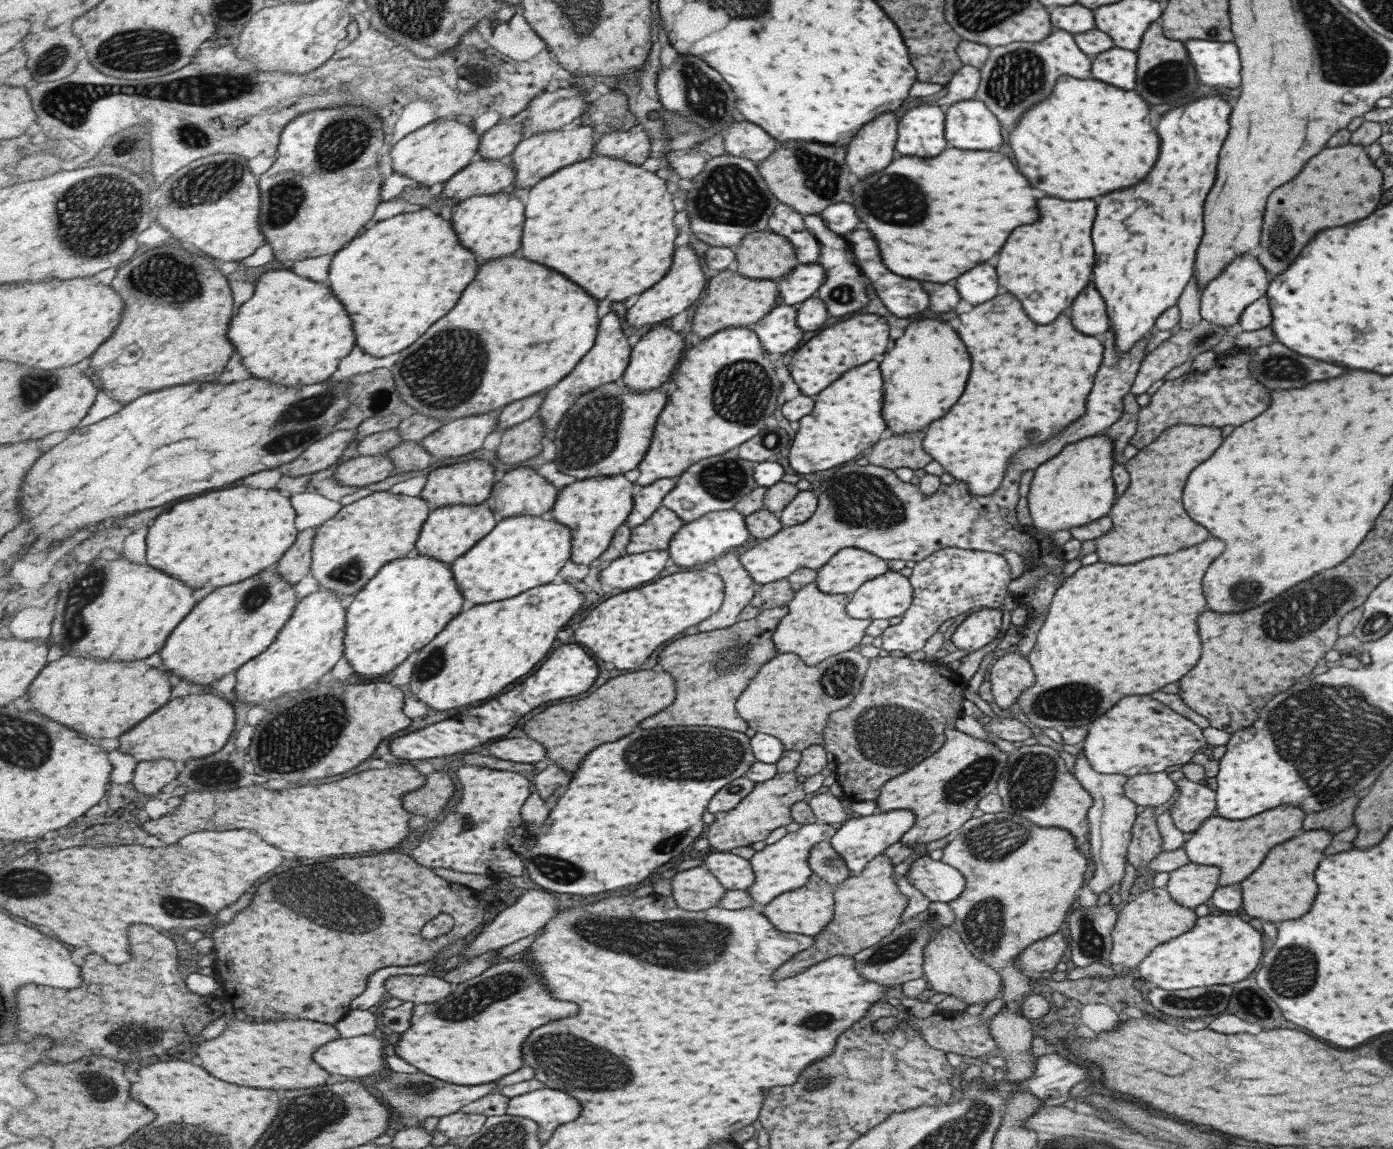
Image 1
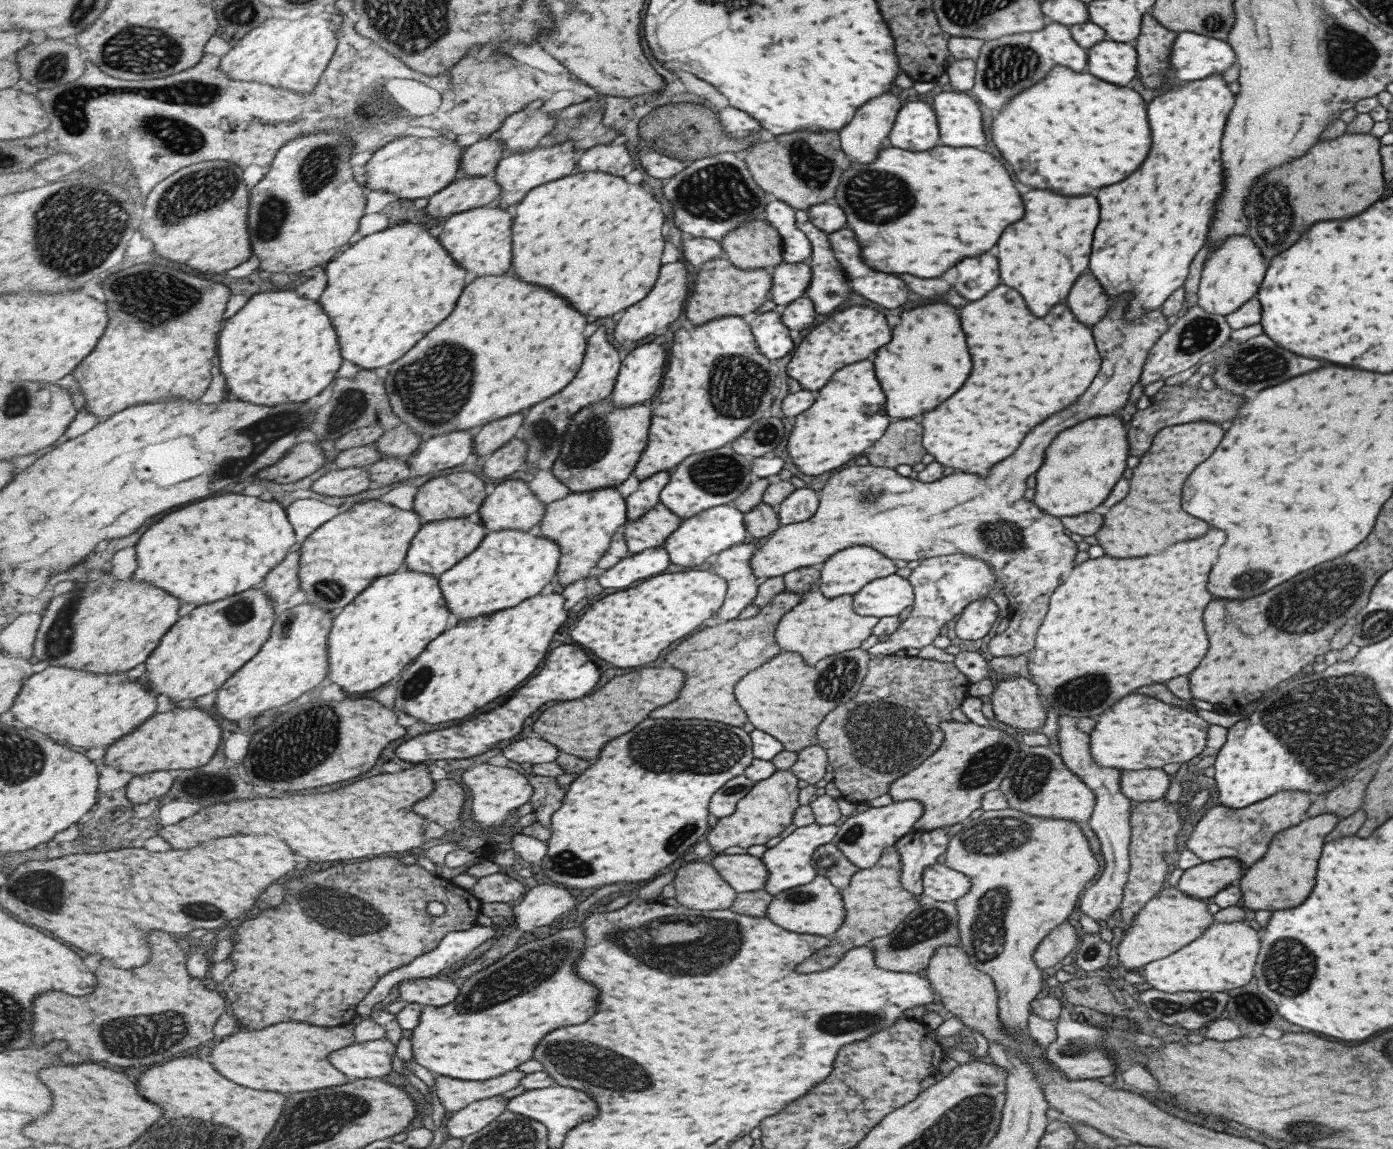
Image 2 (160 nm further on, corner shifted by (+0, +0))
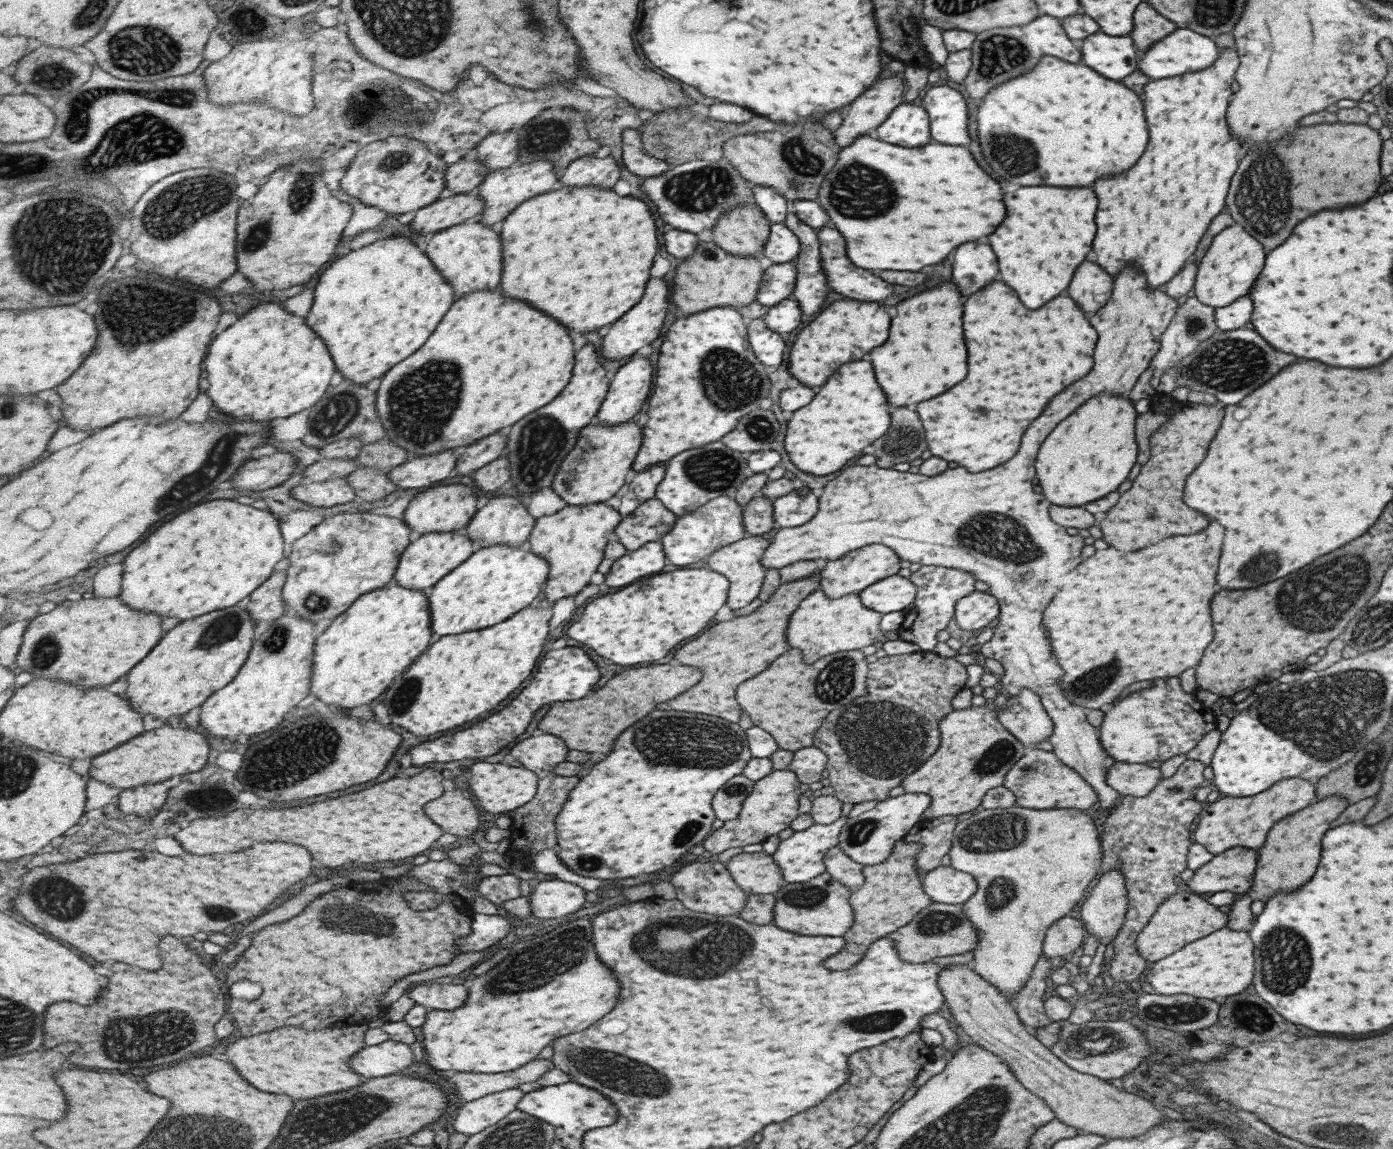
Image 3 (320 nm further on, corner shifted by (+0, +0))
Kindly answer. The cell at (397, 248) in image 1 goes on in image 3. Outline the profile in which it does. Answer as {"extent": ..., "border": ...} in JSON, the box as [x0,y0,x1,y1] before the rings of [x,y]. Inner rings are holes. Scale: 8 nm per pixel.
{"extent":[307,237,456,384],"border":[[[405,237],[381,238],[369,246],[350,251],[349,254],[340,257],[331,264],[317,282],[319,282],[319,286],[315,286],[315,304],[313,304],[307,318],[309,318],[309,322],[313,322],[313,330],[317,330],[317,334],[321,334],[321,338],[325,338],[325,344],[329,346],[329,350],[333,350],[333,358],[337,358],[336,371],[340,372],[347,380],[357,384],[369,384],[375,378],[382,378],[394,366],[397,366],[403,360],[409,359],[411,354],[415,354],[429,340],[429,336],[437,330],[437,326],[441,324],[441,320],[445,318],[445,314],[449,312],[449,308],[456,301],[453,287],[448,283],[448,279],[440,273],[440,270],[436,269],[436,263],[428,256],[425,256],[417,248],[417,244],[413,244],[409,238]]]}

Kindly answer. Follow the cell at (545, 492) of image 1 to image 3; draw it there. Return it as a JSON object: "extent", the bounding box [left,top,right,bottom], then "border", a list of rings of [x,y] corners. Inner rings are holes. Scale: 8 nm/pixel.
{"extent":[465,495,536,548],"border":[[[501,495],[492,497],[485,506],[477,511],[475,517],[465,528],[467,533],[471,535],[473,542],[476,542],[477,548],[485,548],[487,546],[521,546],[523,542],[527,542],[532,536],[536,519],[530,514],[528,507],[513,496]]]}

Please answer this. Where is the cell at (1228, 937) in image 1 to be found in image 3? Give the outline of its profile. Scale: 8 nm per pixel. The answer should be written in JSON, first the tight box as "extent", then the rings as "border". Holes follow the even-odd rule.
{"extent":[1143,928,1253,998],"border":[[[1221,928],[1205,938],[1189,942],[1175,954],[1153,962],[1143,972],[1143,980],[1156,994],[1189,994],[1195,998],[1225,998],[1239,994],[1251,984],[1253,976],[1253,944],[1245,932]]]}

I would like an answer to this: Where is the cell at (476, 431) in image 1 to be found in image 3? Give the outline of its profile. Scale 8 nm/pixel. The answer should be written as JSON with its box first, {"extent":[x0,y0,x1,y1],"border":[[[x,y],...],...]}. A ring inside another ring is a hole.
{"extent":[389,449,462,488],"border":[[[450,449],[443,450],[439,454],[428,454],[425,457],[419,457],[413,461],[397,466],[389,472],[391,482],[397,483],[399,488],[425,488],[433,486],[441,480],[445,480],[449,476],[452,476],[456,470],[457,462],[460,461],[460,454],[462,449]]]}

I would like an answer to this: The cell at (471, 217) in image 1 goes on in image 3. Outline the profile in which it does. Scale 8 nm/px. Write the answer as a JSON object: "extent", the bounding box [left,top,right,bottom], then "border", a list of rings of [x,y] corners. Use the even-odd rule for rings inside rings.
{"extent":[427,218,504,298],"border":[[[481,218],[469,219],[457,226],[441,230],[432,234],[427,239],[428,257],[436,263],[436,269],[448,279],[448,283],[453,287],[456,298],[463,298],[471,292],[498,288],[504,274],[504,243],[500,232],[495,232],[490,224],[481,221]]]}

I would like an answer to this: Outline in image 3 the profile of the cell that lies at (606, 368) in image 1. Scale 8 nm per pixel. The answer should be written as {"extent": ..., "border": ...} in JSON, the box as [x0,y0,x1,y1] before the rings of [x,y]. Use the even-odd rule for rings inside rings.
{"extent":[503,344,612,495],"border":[[[586,344],[577,353],[576,360],[572,380],[564,393],[511,427],[503,456],[509,457],[511,483],[518,494],[533,495],[544,488],[552,488],[561,464],[577,444],[581,431],[599,415],[608,397],[612,381],[605,366],[599,362],[595,346]]]}

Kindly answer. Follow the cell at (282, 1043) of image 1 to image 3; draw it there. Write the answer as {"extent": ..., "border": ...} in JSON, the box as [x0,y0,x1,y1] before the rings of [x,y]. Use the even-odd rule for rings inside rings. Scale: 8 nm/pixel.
{"extent":[227,1022,369,1100],"border":[[[367,1022],[345,1024],[345,1028],[327,1030],[303,1030],[303,1028],[281,1028],[269,1034],[259,1034],[253,1038],[237,1040],[229,1046],[227,1058],[241,1070],[241,1074],[253,1082],[253,1086],[273,1092],[289,1094],[297,1100],[319,1098],[325,1094],[335,1094],[363,1084],[363,1076],[351,1070],[349,1060],[368,1046],[365,1037],[369,1030]]]}

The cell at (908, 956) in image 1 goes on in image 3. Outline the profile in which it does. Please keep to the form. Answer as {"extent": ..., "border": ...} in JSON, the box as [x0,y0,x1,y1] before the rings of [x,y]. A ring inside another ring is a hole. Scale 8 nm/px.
{"extent":[885,903,978,963],"border":[[[931,903],[920,910],[903,926],[889,933],[885,938],[893,944],[894,951],[903,962],[922,963],[931,958],[967,953],[975,948],[978,932],[970,924],[960,905]]]}

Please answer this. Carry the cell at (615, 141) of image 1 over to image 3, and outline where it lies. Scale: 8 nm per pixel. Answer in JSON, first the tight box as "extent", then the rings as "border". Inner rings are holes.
{"extent":[560,154,624,189],"border":[[[587,154],[562,170],[560,186],[599,186],[611,189],[619,182],[623,170],[624,166],[610,155],[597,159],[593,154]]]}

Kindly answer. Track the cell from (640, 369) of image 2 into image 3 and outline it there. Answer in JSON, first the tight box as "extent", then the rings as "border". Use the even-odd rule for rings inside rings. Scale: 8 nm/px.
{"extent":[597,357,655,426],"border":[[[647,357],[625,363],[610,384],[608,397],[597,416],[600,422],[613,426],[637,416],[651,396],[653,376],[655,368]]]}

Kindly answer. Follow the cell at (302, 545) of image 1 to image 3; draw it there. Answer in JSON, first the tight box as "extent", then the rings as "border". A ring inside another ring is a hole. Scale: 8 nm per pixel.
{"extent":[243,571,288,624],"border":[[[277,571],[265,581],[247,601],[243,603],[245,610],[253,614],[256,624],[261,622],[274,622],[287,614],[284,598],[284,586],[288,580],[287,571]]]}

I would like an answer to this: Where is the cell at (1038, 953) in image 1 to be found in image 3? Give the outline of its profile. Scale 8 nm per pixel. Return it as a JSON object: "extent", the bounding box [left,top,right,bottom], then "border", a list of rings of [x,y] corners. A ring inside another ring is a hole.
{"extent":[1042,915,1085,959],"border":[[[1065,915],[1047,929],[1042,943],[1042,953],[1049,959],[1079,950],[1083,945],[1085,932],[1082,921]]]}

